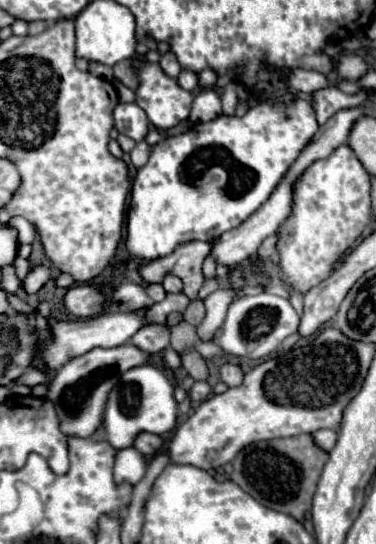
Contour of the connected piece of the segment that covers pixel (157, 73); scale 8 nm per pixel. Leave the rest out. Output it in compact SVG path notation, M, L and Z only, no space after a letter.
M145 63L137 75L141 83L135 91L135 103L147 113L155 127L169 129L189 117L193 93L181 89L177 79L167 77L157 63Z

